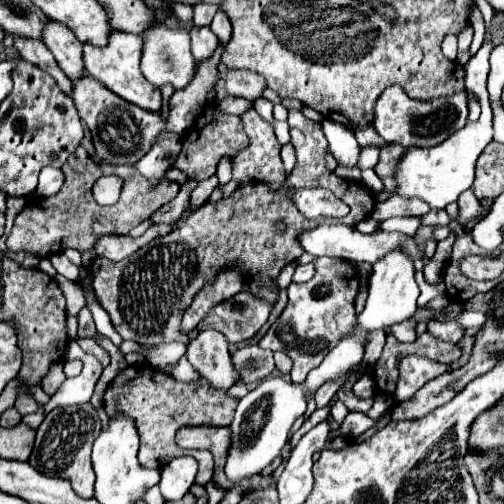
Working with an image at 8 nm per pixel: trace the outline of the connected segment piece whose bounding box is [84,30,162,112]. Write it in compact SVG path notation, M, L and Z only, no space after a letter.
M114 30L110 34L110 44L106 48L94 48L90 44L88 46L84 44L84 66L92 78L96 78L100 84L104 84L108 90L118 94L126 102L150 112L160 112L162 110L160 88L154 88L140 70L142 46L144 46L144 40L140 36L130 36L126 32Z

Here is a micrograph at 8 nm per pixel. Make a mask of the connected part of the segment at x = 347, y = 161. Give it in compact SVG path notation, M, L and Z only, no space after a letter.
M322 120L320 124L322 124L322 132L328 140L328 150L336 158L336 162L340 166L354 168L358 162L358 156L360 156L360 148L358 148L354 134L348 128L342 128L340 124L334 124L330 120Z

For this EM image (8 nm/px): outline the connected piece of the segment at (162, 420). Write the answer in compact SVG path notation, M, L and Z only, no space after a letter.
M126 368L118 374L106 394L104 408L108 416L118 412L134 416L140 434L140 452L138 460L144 468L162 468L170 460L178 456L194 456L200 464L198 468L198 484L208 484L212 480L214 460L208 450L182 450L174 442L174 434L180 426L196 424L196 422L212 422L212 426L228 426L234 418L234 410L238 406L238 398L228 396L226 390L212 388L206 380L198 382L178 382L174 378L164 376L166 380L158 380L156 374L150 374L150 368Z

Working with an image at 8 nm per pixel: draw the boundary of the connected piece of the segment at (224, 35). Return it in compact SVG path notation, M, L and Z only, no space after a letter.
M222 10L216 12L210 28L212 28L212 32L218 36L218 40L226 40L226 42L228 42L230 36L232 36L232 24L230 24L226 12L222 12Z

